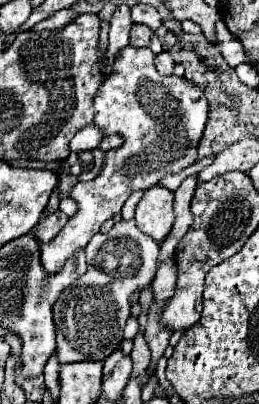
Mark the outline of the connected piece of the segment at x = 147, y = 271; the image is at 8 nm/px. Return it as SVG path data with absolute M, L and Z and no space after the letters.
M134 219L118 221L108 235L98 233L88 243L88 275L82 275L72 287L64 289L52 309L56 321L56 357L60 363L104 361L118 349L132 309L130 297L148 289L156 277L158 249L158 243L146 237Z

